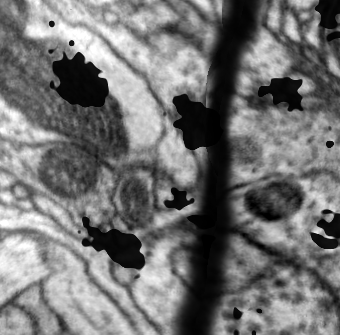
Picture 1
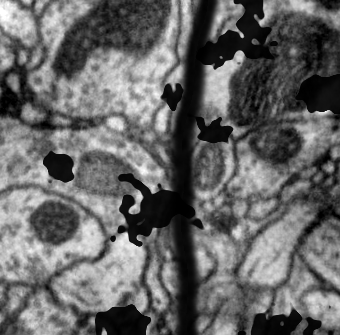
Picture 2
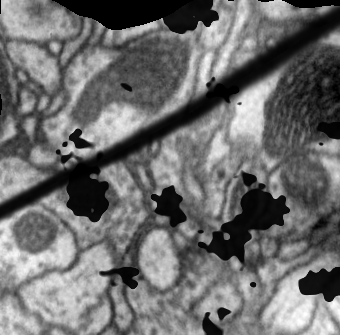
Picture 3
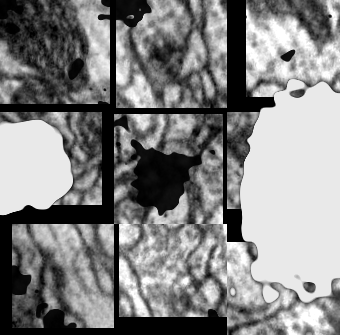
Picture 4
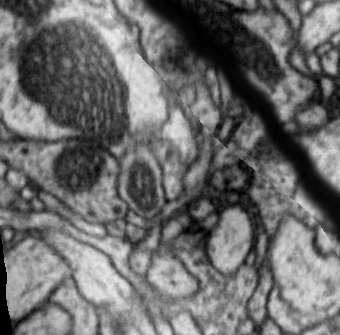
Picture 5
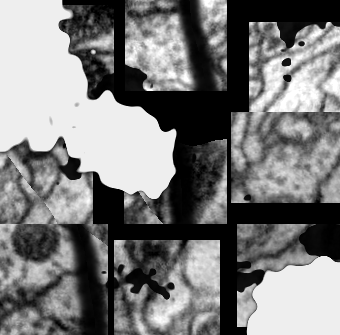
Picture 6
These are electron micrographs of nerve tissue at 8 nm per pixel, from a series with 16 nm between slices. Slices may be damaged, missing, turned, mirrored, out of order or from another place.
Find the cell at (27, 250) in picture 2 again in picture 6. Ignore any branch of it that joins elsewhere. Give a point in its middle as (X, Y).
(11, 257)

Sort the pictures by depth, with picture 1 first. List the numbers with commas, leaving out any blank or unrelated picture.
1, 6, 4, 5, 3, 2

